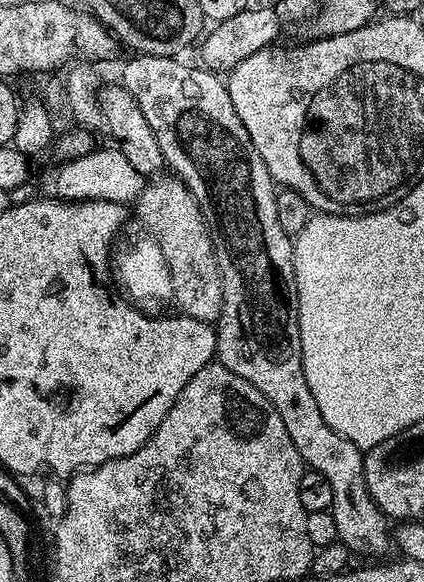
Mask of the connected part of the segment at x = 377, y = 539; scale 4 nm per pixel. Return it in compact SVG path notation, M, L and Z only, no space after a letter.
M134 55L131 58L122 69L120 84L132 95L149 127L152 127L169 172L176 175L198 201L214 244L216 263L223 281L222 314L216 322L217 360L228 367L228 371L240 375L240 379L252 383L252 387L256 387L256 391L263 393L268 403L280 411L280 419L284 419L284 427L288 427L288 436L292 443L296 443L296 451L300 451L303 462L328 479L332 487L332 507L329 510L332 519L336 519L338 541L345 544L351 554L363 553L366 557L374 557L392 545L392 529L386 526L386 514L379 511L368 491L368 483L364 479L363 450L324 423L324 415L320 415L312 387L308 387L308 379L304 379L298 292L294 282L294 243L284 227L280 227L280 219L276 219L276 182L268 167L264 167L260 151L252 147L252 139L248 131L244 131L244 123L240 123L240 115L236 115L236 107L232 107L226 81L218 78L221 76L217 72L197 64L185 65L178 57Z

